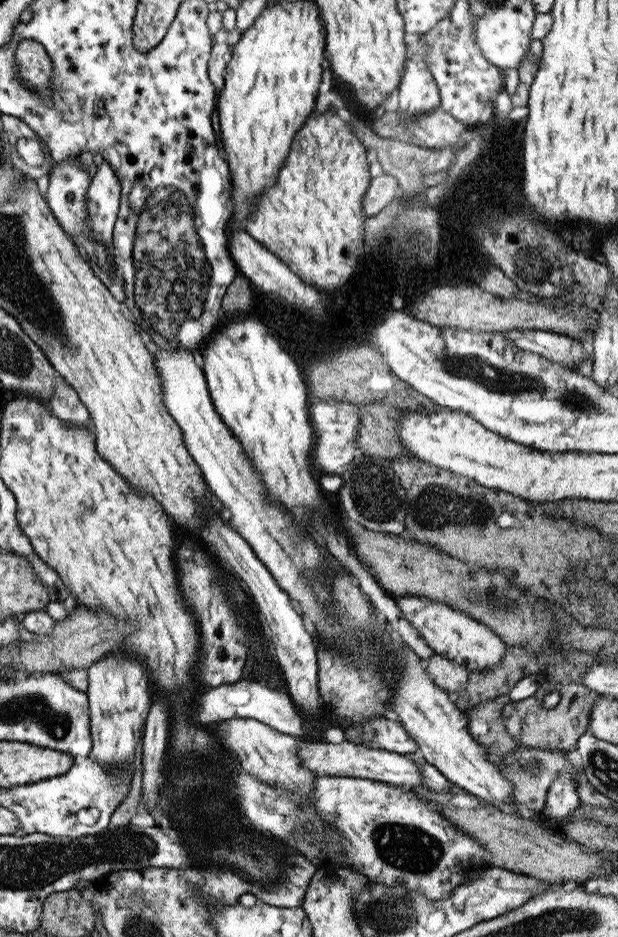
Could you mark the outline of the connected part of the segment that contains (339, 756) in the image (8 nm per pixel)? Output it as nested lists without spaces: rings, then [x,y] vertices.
[[[302,738],[299,759],[318,777],[322,775],[360,777],[404,788],[423,784],[422,769],[410,757],[394,751],[388,752],[388,750],[372,748],[368,745],[362,746],[347,740],[340,744],[333,744],[328,741],[316,742]]]

